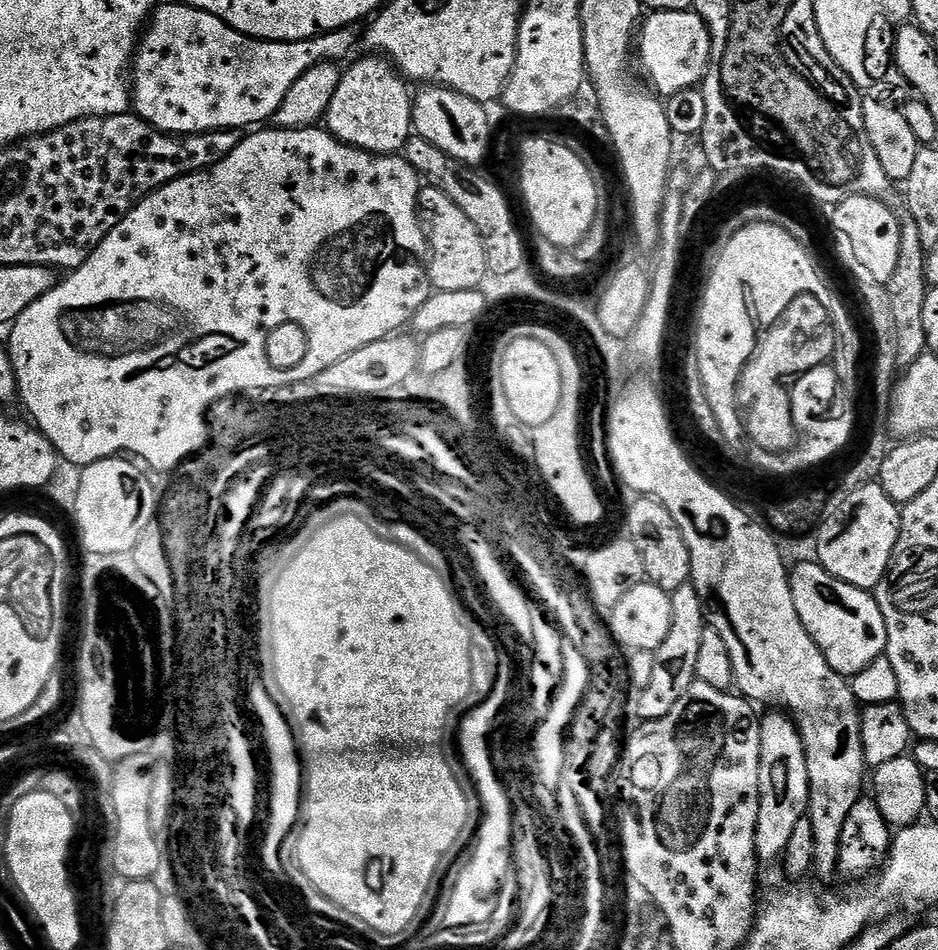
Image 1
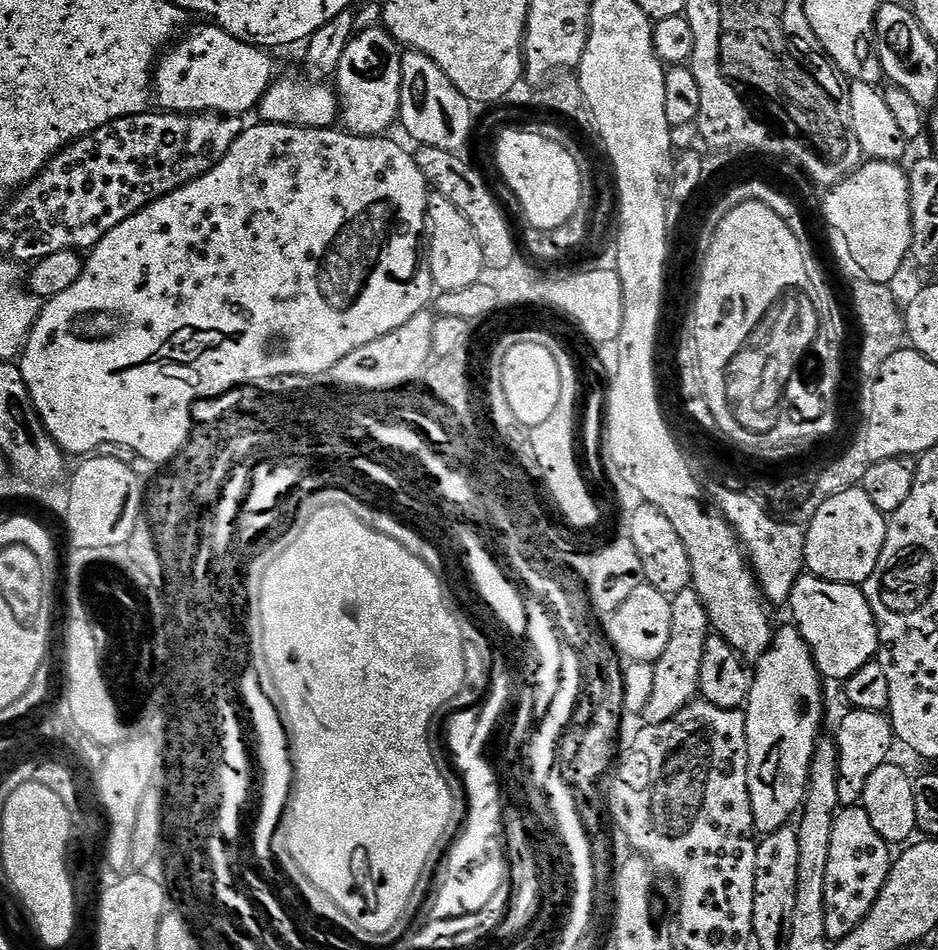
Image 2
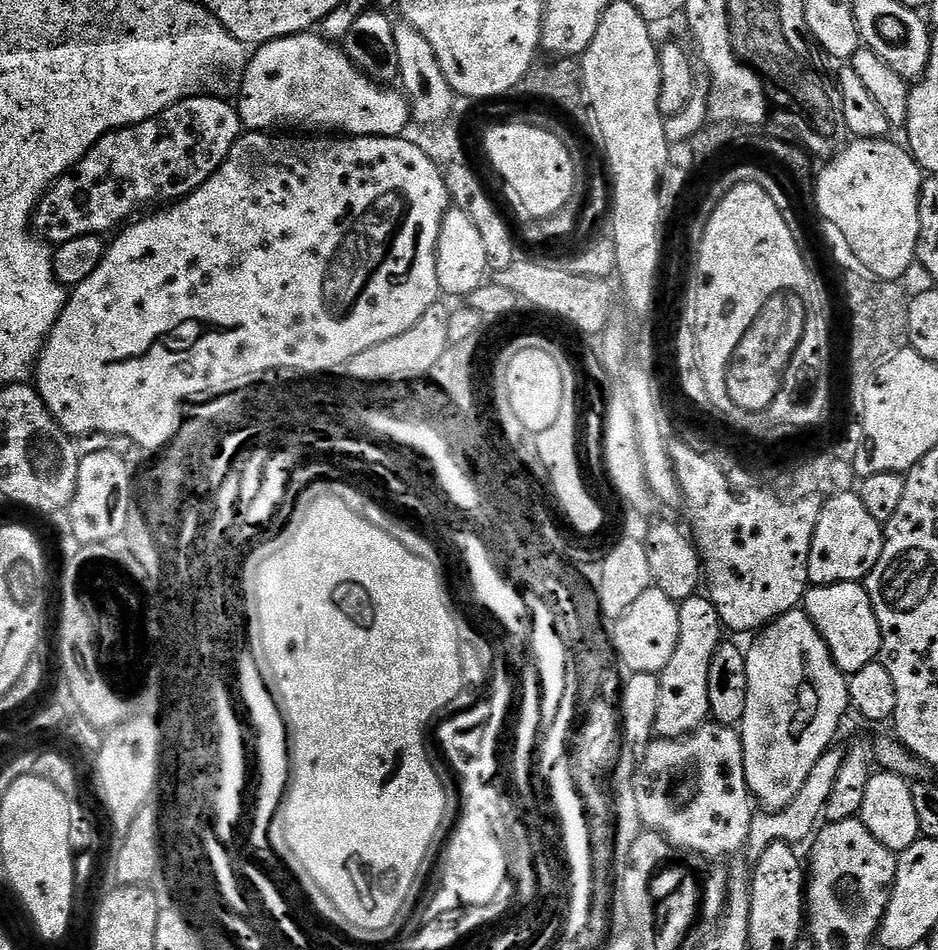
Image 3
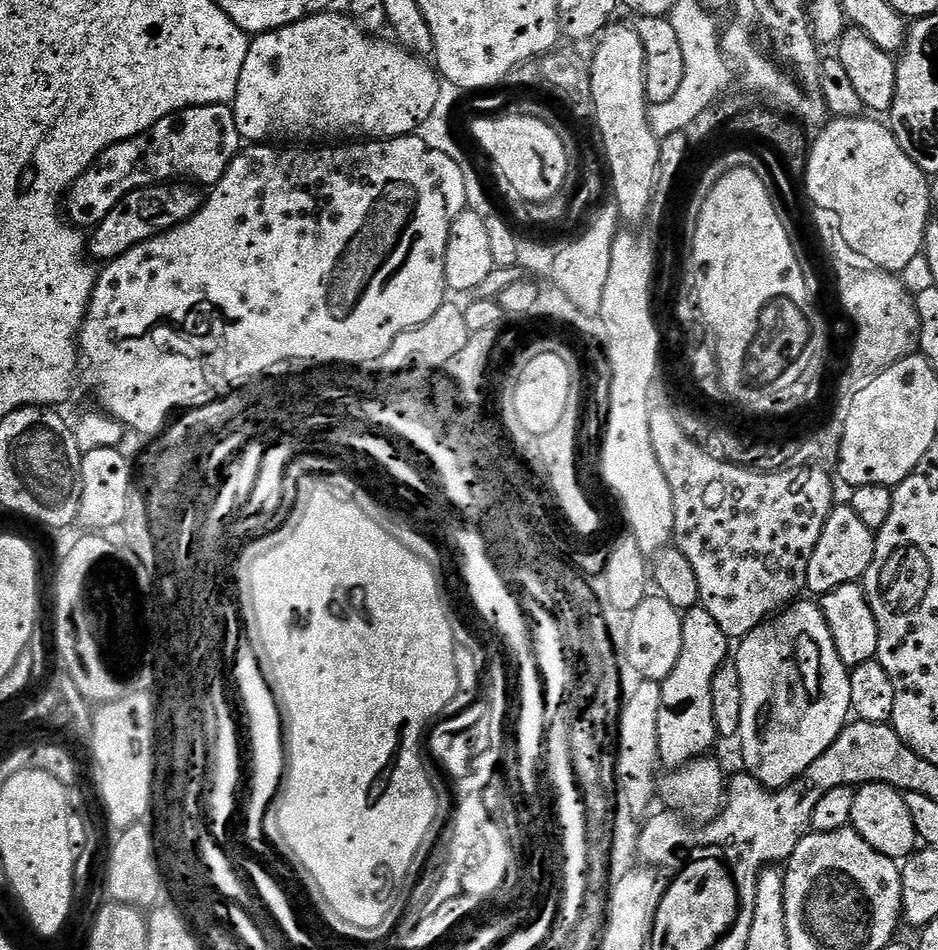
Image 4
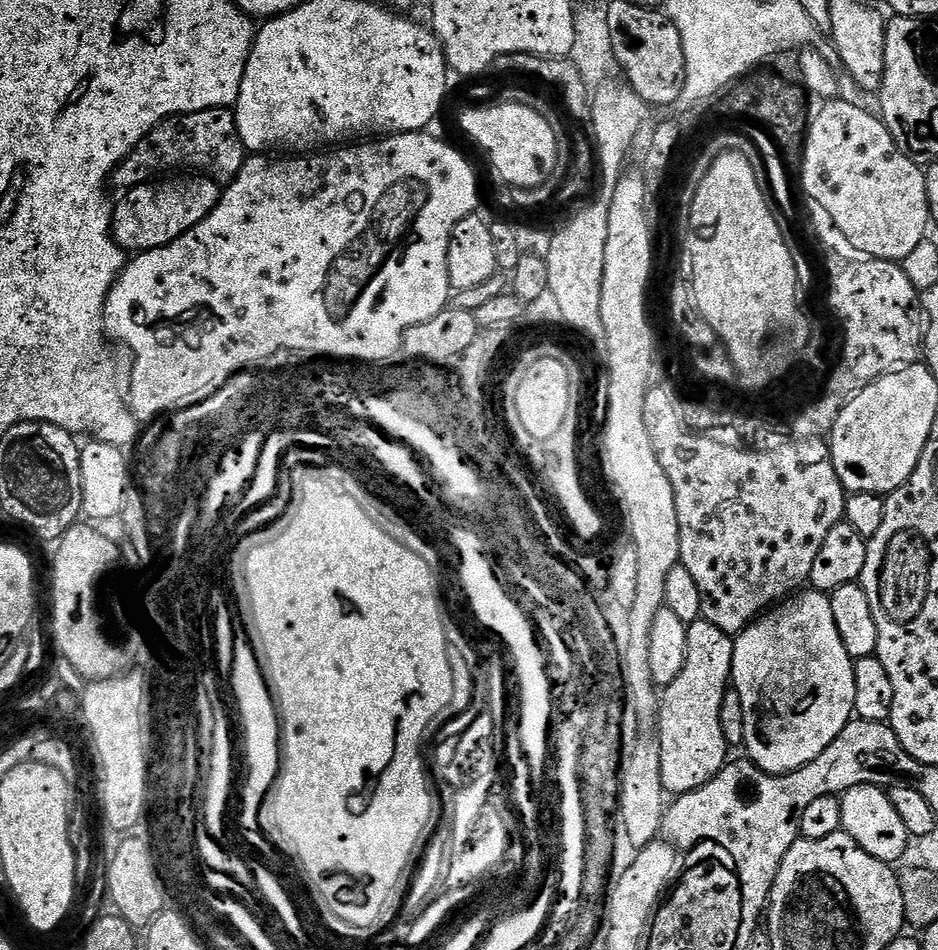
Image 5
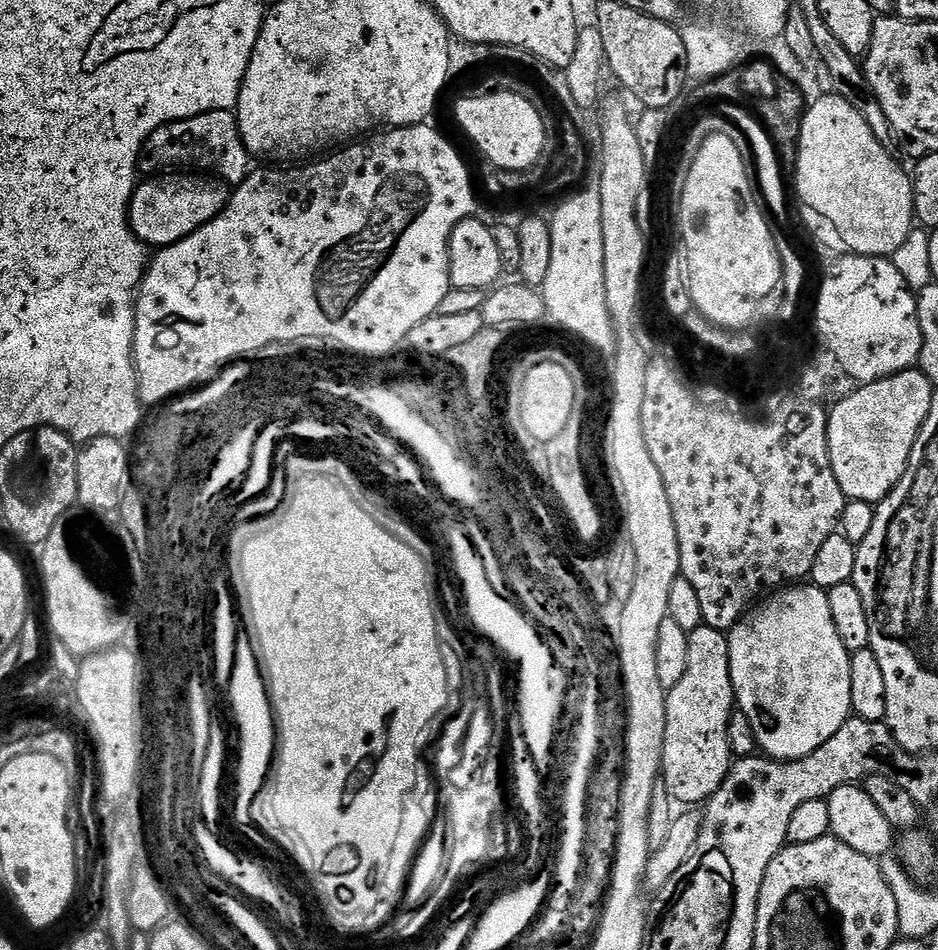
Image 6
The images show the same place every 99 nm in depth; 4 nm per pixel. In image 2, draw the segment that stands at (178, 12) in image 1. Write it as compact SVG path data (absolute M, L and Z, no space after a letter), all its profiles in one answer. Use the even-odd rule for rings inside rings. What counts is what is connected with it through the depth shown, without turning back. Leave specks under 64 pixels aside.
M193 27L159 57L154 68L154 100L163 111L219 112L243 117L251 108L259 109L260 100L274 79L272 60L268 57L271 55L234 38L225 28L211 27Z

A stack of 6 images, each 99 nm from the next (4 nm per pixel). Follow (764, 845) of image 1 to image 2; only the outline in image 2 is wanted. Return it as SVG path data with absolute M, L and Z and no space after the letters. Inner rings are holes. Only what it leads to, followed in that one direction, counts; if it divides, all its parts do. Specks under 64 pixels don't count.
M788 626L781 632L779 629L772 637L772 645L755 664L744 718L748 735L748 785L756 831L767 834L785 827L791 821L788 819L792 815L793 819L801 811L808 790L808 777L812 771L812 756L818 743L816 735L820 732L819 724L824 720L825 685L820 671L816 669L812 651L794 626Z

